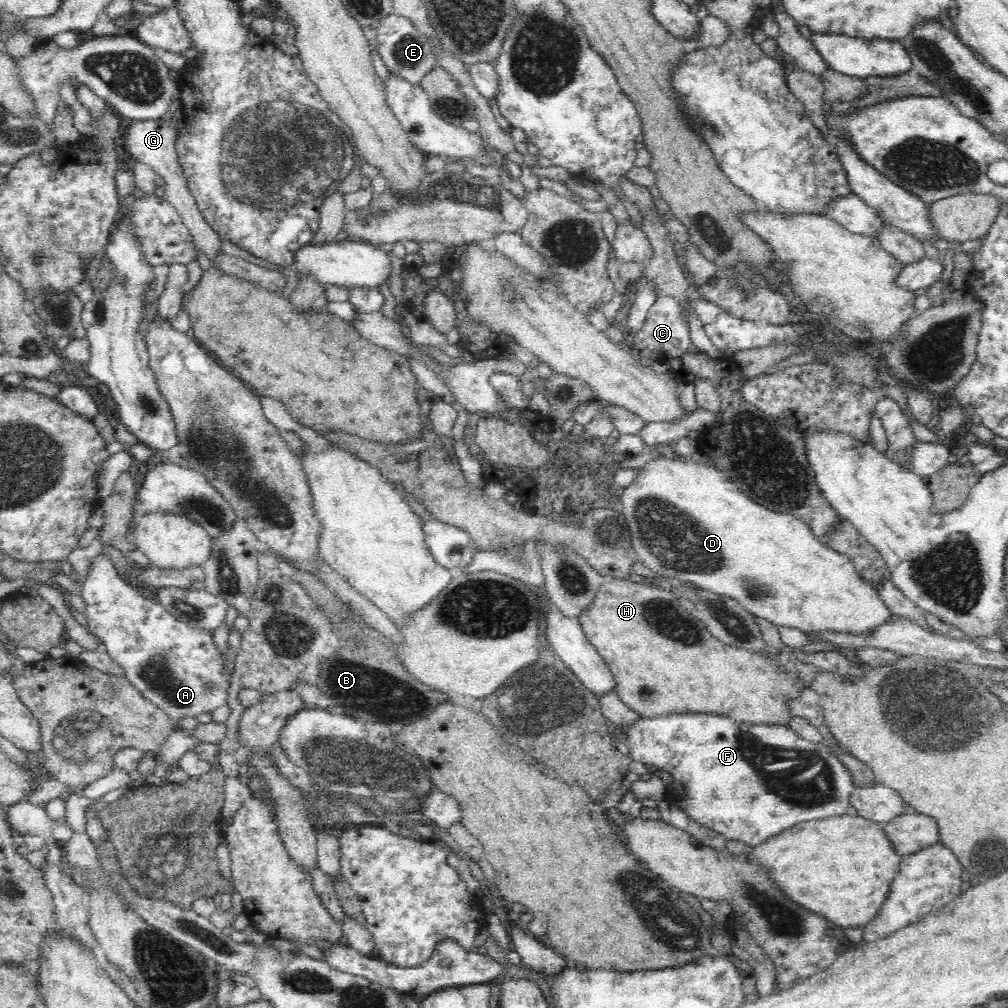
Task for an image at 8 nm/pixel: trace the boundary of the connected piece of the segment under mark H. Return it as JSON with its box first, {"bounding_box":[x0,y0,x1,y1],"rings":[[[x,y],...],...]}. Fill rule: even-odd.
{"bounding_box":[578,578,806,727],"rings":[[[613,578],[603,583],[596,602],[587,615],[578,620],[587,639],[610,665],[616,679],[616,694],[622,702],[644,718],[682,713],[717,714],[738,724],[748,722],[789,727],[795,714],[787,705],[790,700],[800,698],[806,686],[788,655],[778,648],[768,652],[732,648],[730,644],[714,638],[702,620],[690,616],[676,602],[669,590]]]}

